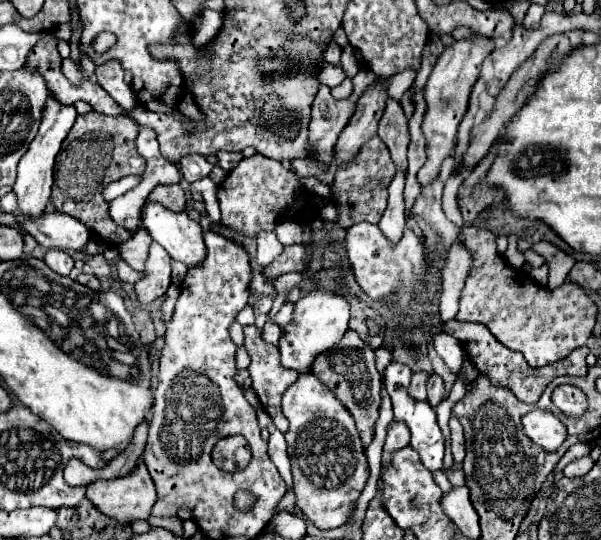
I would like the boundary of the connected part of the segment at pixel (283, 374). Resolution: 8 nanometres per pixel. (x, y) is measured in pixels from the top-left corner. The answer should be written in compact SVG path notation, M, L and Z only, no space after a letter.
M248 325L244 327L244 335L246 335L246 351L252 359L248 371L250 371L250 377L252 377L252 389L258 393L260 401L262 401L262 407L266 409L266 413L272 417L272 423L276 429L280 429L282 433L288 431L288 419L282 415L282 409L280 409L280 401L282 401L282 395L284 391L296 383L296 377L300 377L296 371L290 371L290 369L284 369L280 365L280 355L276 351L276 345L270 345L262 339L262 329L258 329L256 325Z

